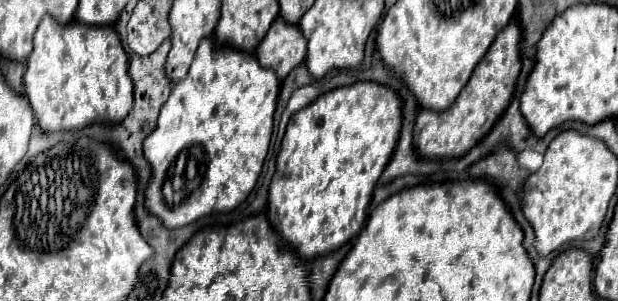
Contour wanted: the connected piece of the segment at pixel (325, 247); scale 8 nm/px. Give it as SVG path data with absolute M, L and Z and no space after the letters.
M359 81L349 87L327 91L291 117L281 141L277 171L269 187L267 217L301 257L311 259L327 255L343 247L351 237L359 235L367 219L367 207L371 203L373 187L393 155L393 149L399 141L401 125L403 103L397 93L391 87L371 81Z

